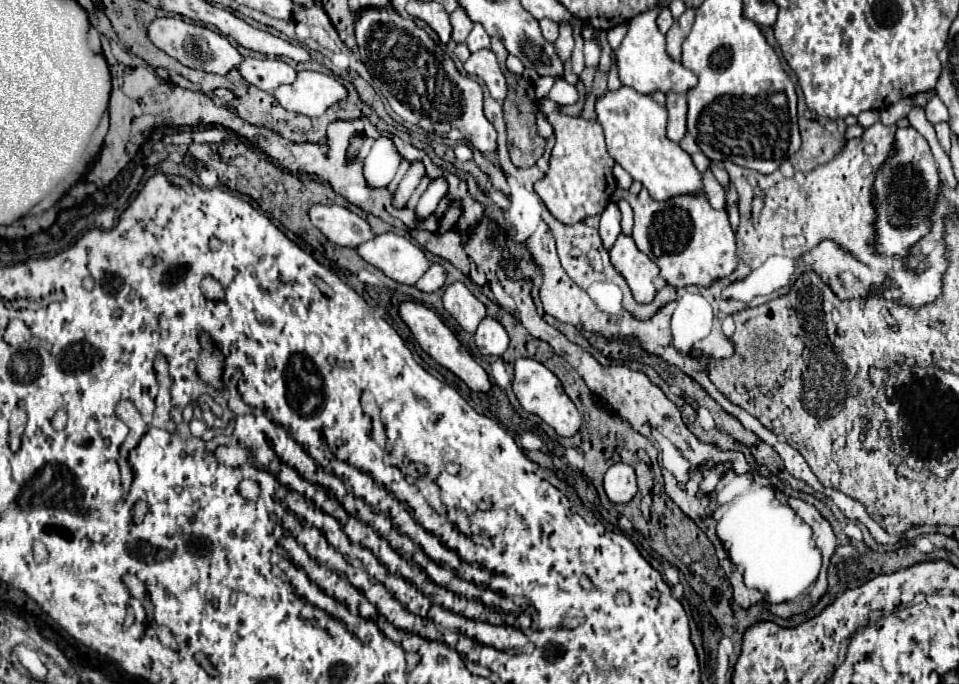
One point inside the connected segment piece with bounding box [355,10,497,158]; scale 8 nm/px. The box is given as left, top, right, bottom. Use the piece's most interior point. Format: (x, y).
(421, 84)

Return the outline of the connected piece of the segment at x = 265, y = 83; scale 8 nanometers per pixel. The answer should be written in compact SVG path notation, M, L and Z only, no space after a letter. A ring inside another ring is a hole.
M243 58L237 66L239 74L253 86L271 92L275 86L295 80L297 70L279 58Z

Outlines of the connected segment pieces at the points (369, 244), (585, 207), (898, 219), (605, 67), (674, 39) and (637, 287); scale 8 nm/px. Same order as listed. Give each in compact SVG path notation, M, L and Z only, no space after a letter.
M385 232L359 244L357 254L399 284L415 284L429 268L423 250L395 232Z
M547 96L539 100L539 110L553 126L555 148L551 152L549 172L543 180L535 182L535 192L539 194L547 210L563 224L575 224L589 216L601 214L617 188L613 176L615 160L607 154L603 128L595 120L571 118L567 114L561 114L559 104L549 100Z
M913 126L897 128L895 138L893 138L893 154L877 170L875 182L873 182L873 198L871 198L871 202L873 202L875 212L877 212L873 250L877 254L881 254L881 256L907 258L911 246L931 232L931 218L929 216L933 214L933 206L937 204L939 194L941 194L941 180L939 180L939 172L937 172L937 166L935 166L935 160L933 160L933 154L929 150L927 140Z
M599 32L599 38L601 38L601 60L599 60L599 66L597 66L597 70L599 72L603 72L603 74L609 74L609 70L611 70L611 46L609 46L609 42L607 42L607 32Z
M687 8L687 10L681 14L681 18L677 18L677 20L673 22L673 26L669 28L669 32L667 32L667 54L669 54L673 60L679 60L679 58L681 58L681 44L683 44L683 40L687 38L687 34L691 32L693 18L695 18L693 14L695 14L695 10Z
M625 234L617 238L609 254L613 268L627 280L633 298L639 304L651 302L657 294L655 278L659 276L659 266L655 266L655 262L651 262L651 258L647 258L645 254L639 254L633 238Z

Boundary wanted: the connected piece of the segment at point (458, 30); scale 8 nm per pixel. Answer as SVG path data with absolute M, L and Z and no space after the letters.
M457 8L449 18L451 18L451 26L453 26L451 40L453 40L455 44L465 42L467 34L469 34L469 32L471 32L471 28L473 28L473 22L467 18L467 14L465 14L465 10L463 10L463 8Z

